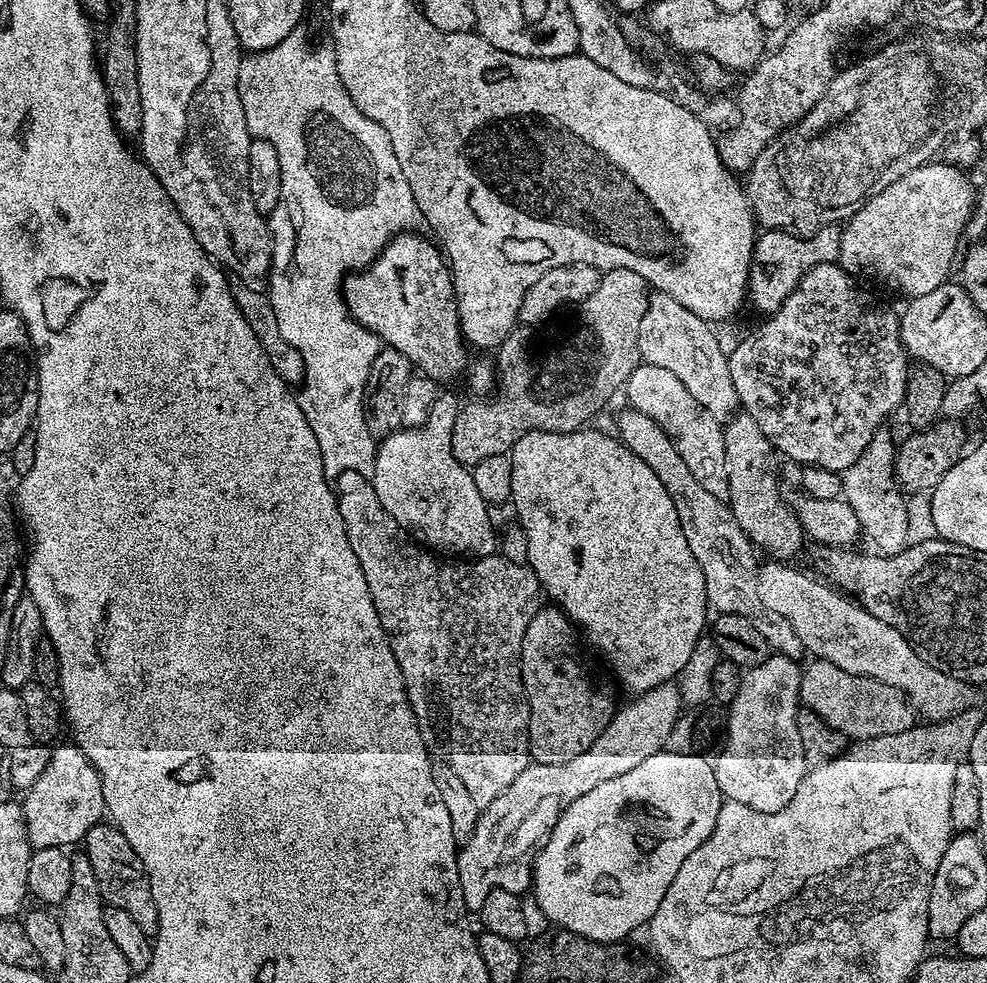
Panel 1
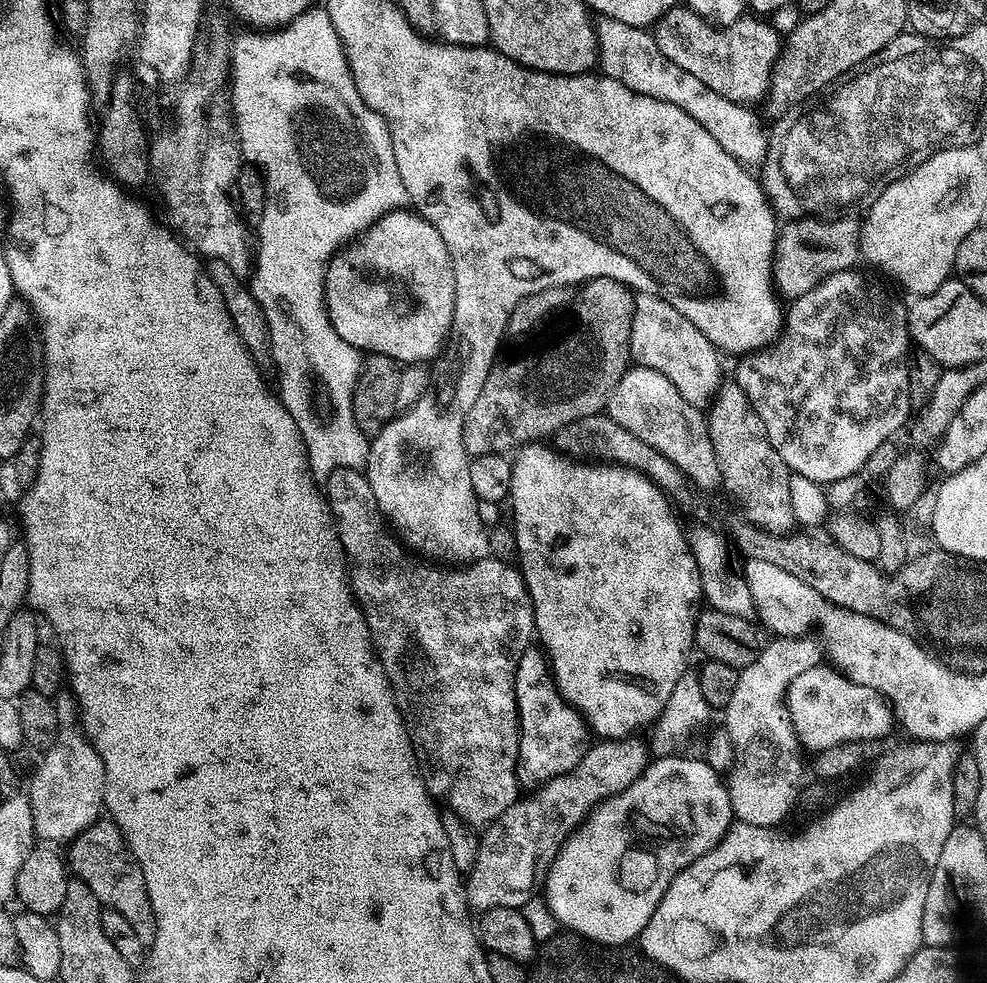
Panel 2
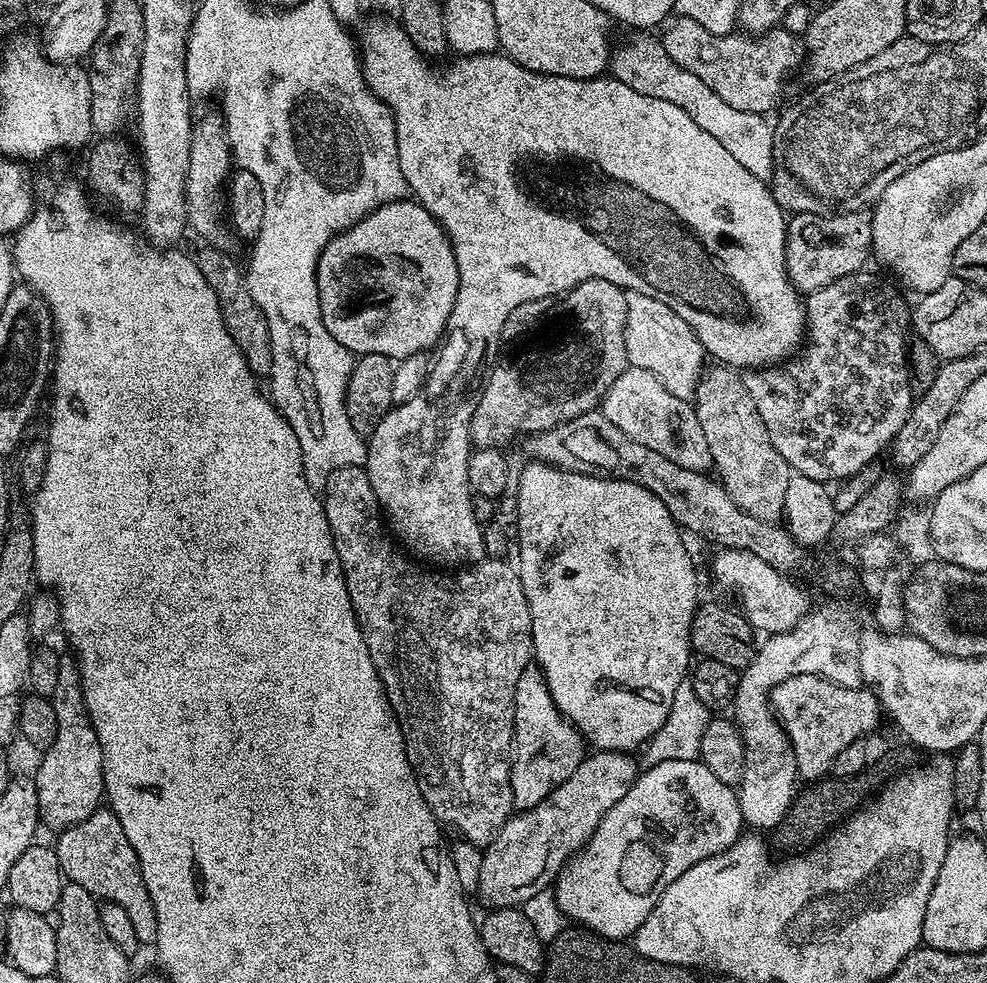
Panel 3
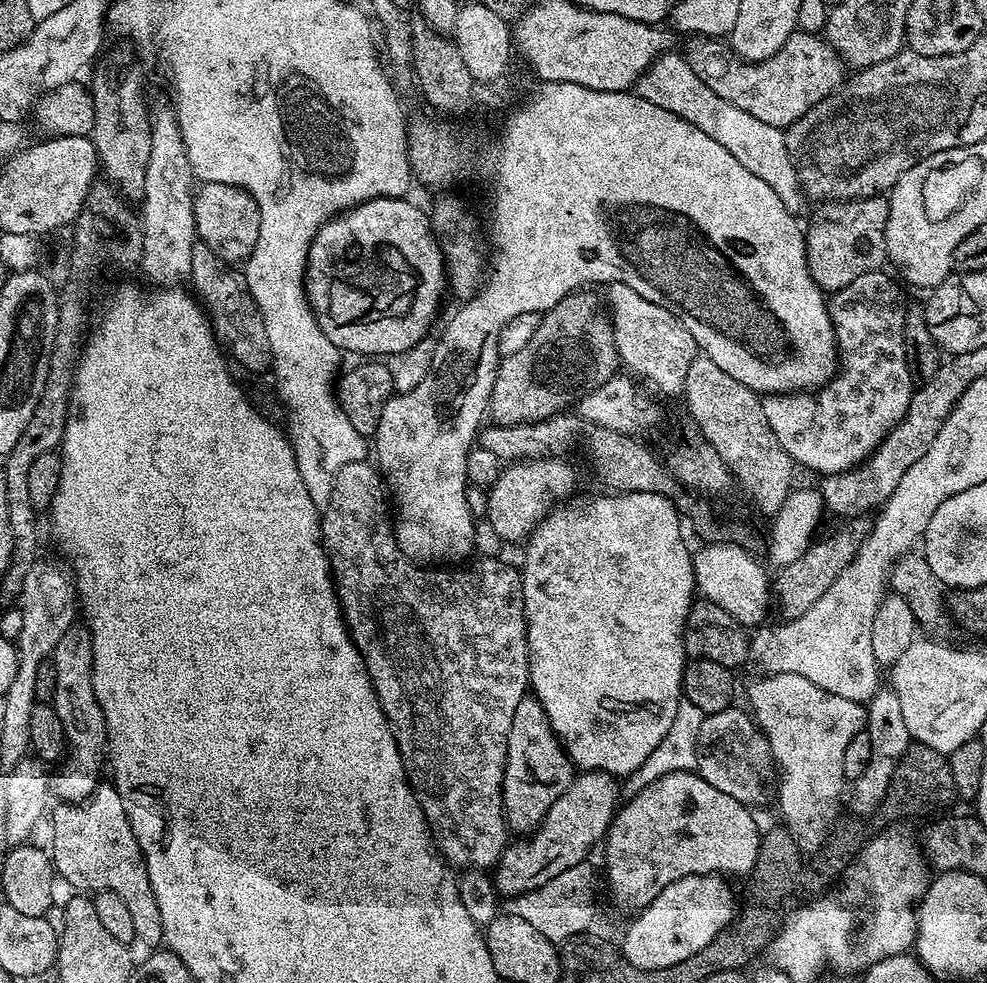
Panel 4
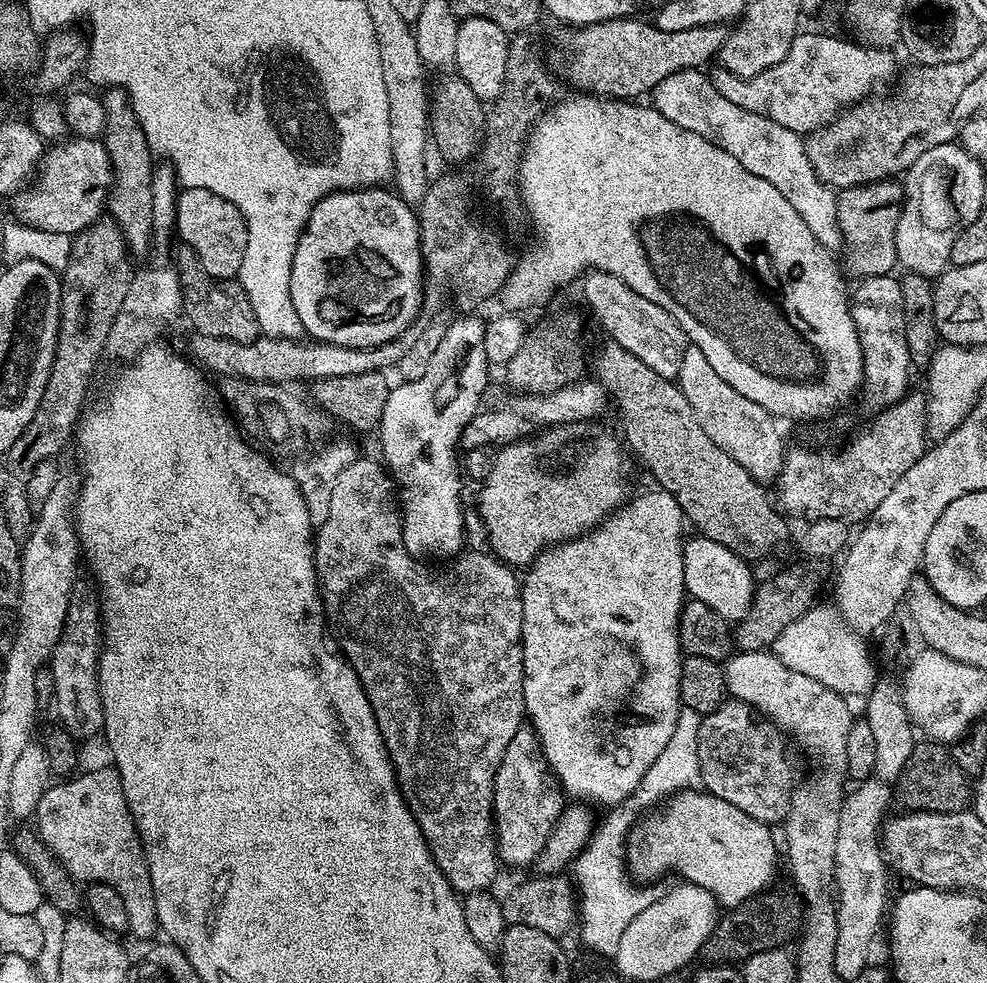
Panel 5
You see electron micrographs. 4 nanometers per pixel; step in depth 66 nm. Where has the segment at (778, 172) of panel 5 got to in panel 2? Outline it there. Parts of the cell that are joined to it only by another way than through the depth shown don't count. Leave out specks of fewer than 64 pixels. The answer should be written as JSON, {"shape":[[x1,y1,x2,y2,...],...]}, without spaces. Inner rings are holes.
{"shape":[[600,18,595,21,596,50,598,68,603,75,622,82,630,90,638,94,646,94,650,98,658,98,662,102,670,102,670,106,678,106,678,110,686,110,694,122,707,130,713,138,718,138,718,146,726,150,735,160,745,166,756,166,761,163,768,149,768,132,760,125,753,109,746,104,735,104,730,98,722,98,706,82,694,78,676,66,658,50,655,35,651,31,634,26,626,26,626,22]]}

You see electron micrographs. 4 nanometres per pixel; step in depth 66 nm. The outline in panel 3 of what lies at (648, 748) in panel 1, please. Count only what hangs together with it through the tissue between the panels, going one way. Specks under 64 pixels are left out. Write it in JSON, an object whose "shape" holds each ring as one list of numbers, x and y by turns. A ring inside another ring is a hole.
{"shape":[[599,750,593,751,591,754,585,755,584,761,578,766,578,770,574,770,574,774,570,774,570,778,566,778,566,782,562,782,549,796,538,806,526,808,517,811,509,816,508,821,502,825,499,832,496,833,491,844,483,849,484,857,482,858,482,870,478,873,478,886,476,892,478,896,488,903,492,908,520,908,528,899,533,898,539,892,545,891,560,875,561,868,572,859,573,855,580,851,587,844,589,838,594,834,594,830,598,826,598,822,606,814,606,810,610,810,610,806,614,806,614,802,622,802,622,798,626,794,626,790,630,790,630,786,636,780,638,775,638,764,632,761,631,755,622,752,602,752]]}

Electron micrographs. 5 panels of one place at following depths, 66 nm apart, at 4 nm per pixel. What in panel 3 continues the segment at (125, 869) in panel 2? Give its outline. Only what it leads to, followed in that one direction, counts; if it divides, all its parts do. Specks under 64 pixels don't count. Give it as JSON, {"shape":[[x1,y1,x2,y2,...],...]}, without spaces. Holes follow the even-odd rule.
{"shape":[[101,806,90,818,73,824,59,833,60,841,54,844,58,854,60,870,71,883,90,890,97,901,117,904,126,910,130,922,134,925,134,934,138,934,141,945,155,945,158,938,158,914,154,914,154,902,146,882,142,882,142,870,130,838,122,831,122,822,118,822,111,808]]}

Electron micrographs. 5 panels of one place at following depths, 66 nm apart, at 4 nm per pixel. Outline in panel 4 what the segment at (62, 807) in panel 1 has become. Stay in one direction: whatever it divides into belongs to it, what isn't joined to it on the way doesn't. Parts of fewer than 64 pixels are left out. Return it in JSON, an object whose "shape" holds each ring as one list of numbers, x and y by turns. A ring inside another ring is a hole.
{"shape":[[77,622,58,638,58,646,54,646,51,657,52,665,56,671,56,689,54,698,50,701,58,714,58,719,62,722,62,730,66,734,66,764,69,768,64,768,60,773,53,775,50,780,50,792,57,801,70,804,79,804,82,800,87,800,95,790,98,783,96,771,106,764,106,749,108,747,108,731,106,730,106,718,102,714,102,706,98,706,98,698,94,698,94,682,92,681,92,636,83,623]]}

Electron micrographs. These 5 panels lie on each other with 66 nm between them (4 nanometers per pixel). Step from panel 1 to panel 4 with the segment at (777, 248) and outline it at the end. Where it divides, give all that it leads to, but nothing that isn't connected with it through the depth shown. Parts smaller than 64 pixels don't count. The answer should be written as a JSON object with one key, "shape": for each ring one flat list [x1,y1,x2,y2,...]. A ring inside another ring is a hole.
{"shape":[[883,195,867,196,861,200,834,200,823,205,812,225,807,225,804,234,804,249,808,259,808,268,816,280,816,285,831,294,853,282,859,275,883,269,888,259,886,250,886,218,888,202]]}

